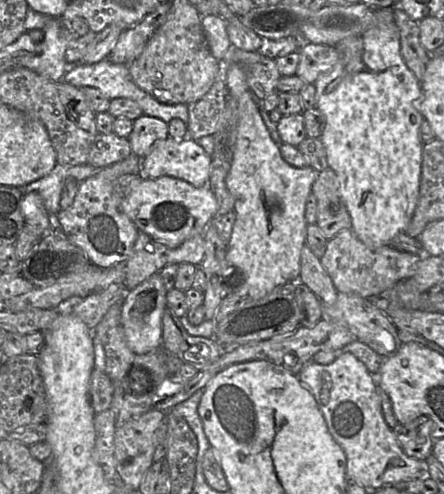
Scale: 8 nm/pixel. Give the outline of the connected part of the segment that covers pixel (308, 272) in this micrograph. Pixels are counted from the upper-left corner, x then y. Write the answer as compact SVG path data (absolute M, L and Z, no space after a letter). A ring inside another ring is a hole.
M307 244L301 250L299 281L306 285L322 303L331 305L336 302L338 291L321 264L320 258L314 255Z

